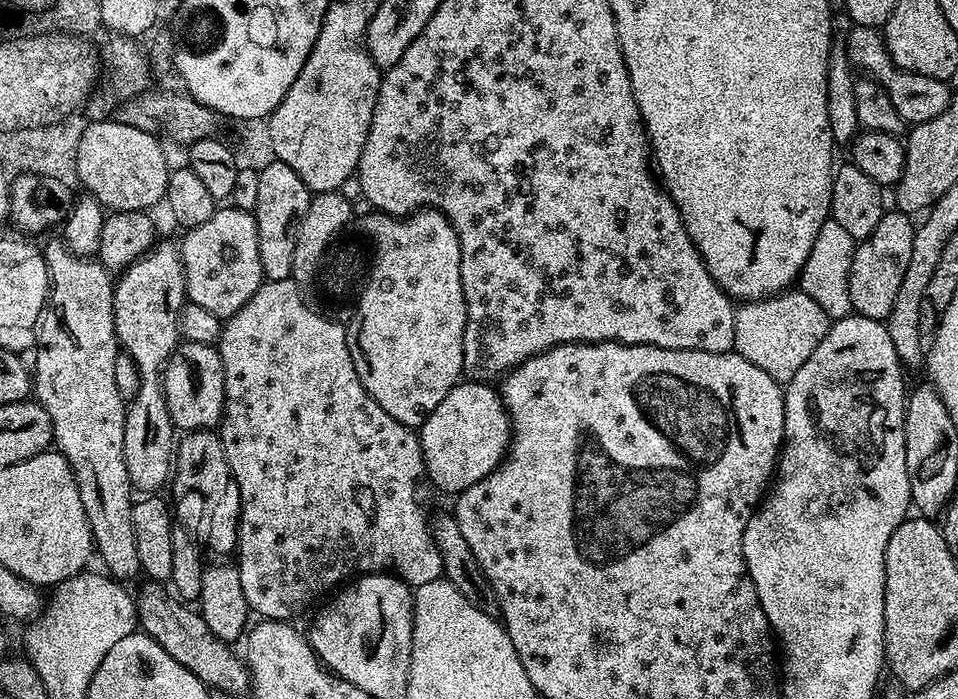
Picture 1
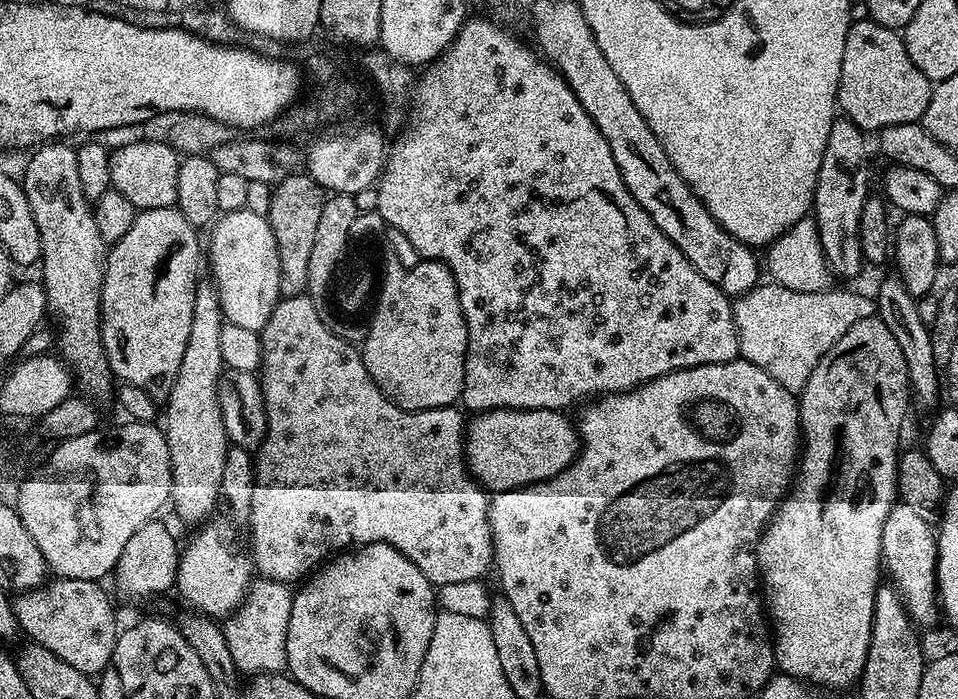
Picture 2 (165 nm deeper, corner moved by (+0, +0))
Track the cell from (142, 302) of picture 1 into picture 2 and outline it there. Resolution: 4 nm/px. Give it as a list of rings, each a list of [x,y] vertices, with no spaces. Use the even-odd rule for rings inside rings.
[[[145,208],[137,211],[134,226],[122,234],[117,244],[111,245],[108,254],[108,265],[104,267],[104,288],[100,291],[100,336],[104,340],[104,353],[108,356],[108,365],[112,367],[112,375],[117,381],[133,384],[138,390],[146,390],[157,402],[167,401],[170,390],[174,390],[174,378],[178,378],[178,366],[182,366],[182,354],[186,354],[186,342],[190,338],[190,322],[194,318],[194,298],[201,283],[200,260],[202,264],[202,240],[198,237],[198,229],[185,218],[180,209]]]

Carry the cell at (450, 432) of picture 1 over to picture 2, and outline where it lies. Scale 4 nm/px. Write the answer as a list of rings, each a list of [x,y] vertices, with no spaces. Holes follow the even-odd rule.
[[[495,408],[471,417],[466,428],[468,471],[489,493],[542,484],[566,470],[582,447],[577,425],[555,408]]]

